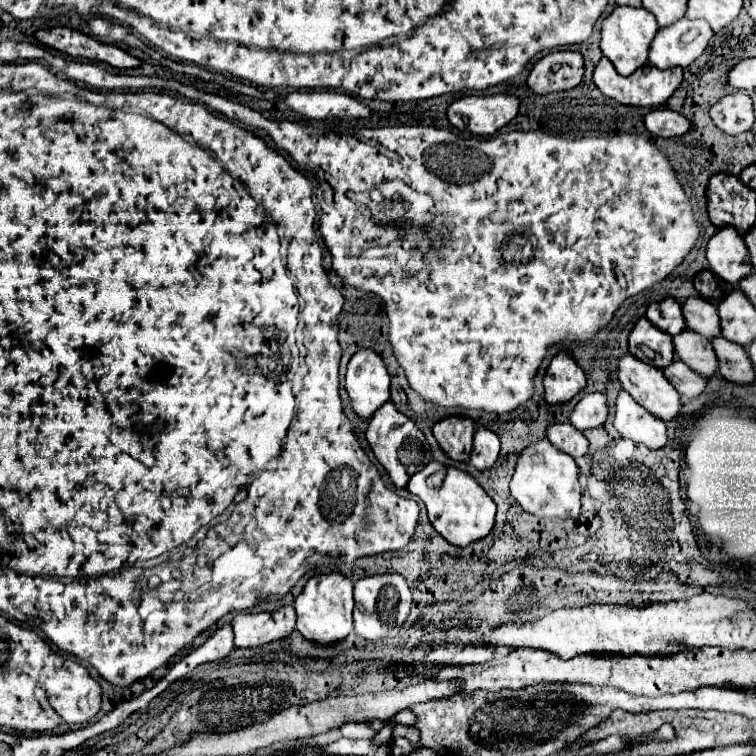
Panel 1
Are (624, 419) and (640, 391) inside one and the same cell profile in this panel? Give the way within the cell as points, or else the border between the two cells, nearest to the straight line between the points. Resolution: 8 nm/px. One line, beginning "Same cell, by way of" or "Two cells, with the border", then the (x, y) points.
Two cells, with the border (623, 389), (631, 395), (631, 398), (637, 404), (640, 404), (653, 416), (667, 423)

